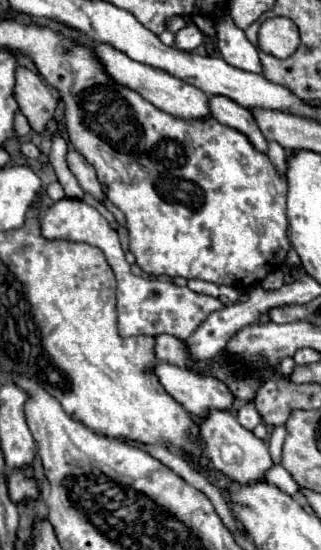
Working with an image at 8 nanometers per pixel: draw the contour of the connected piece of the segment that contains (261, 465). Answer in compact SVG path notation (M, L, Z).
M209 412L203 420L197 422L199 428L199 444L203 444L203 456L211 460L211 466L225 476L237 482L255 482L265 476L265 470L273 466L267 444L257 438L253 432L243 428L231 412Z

